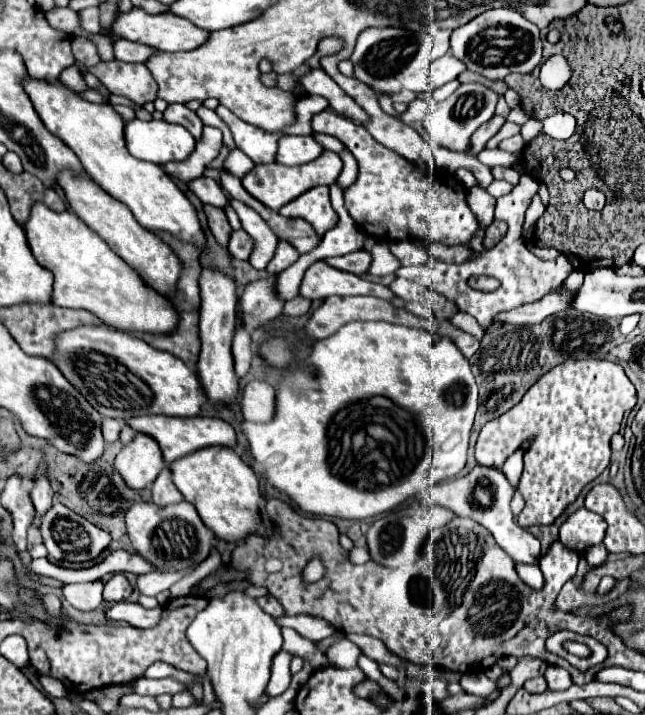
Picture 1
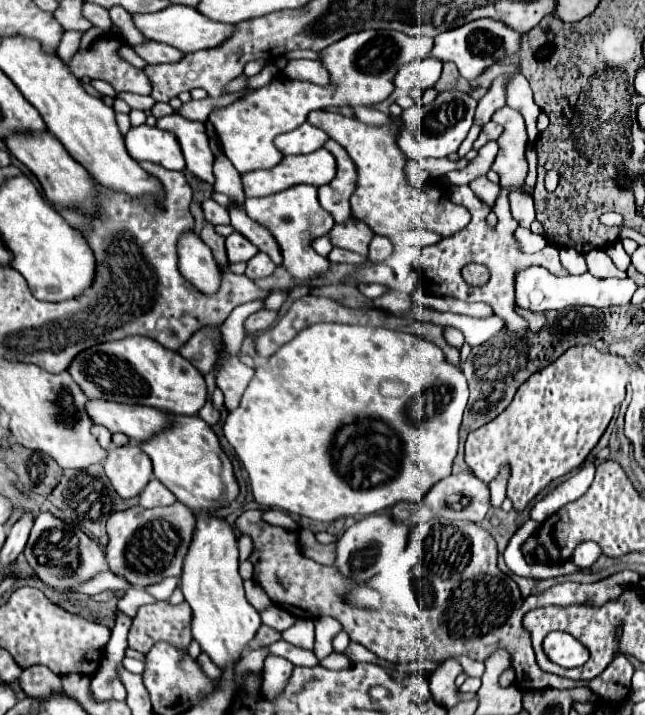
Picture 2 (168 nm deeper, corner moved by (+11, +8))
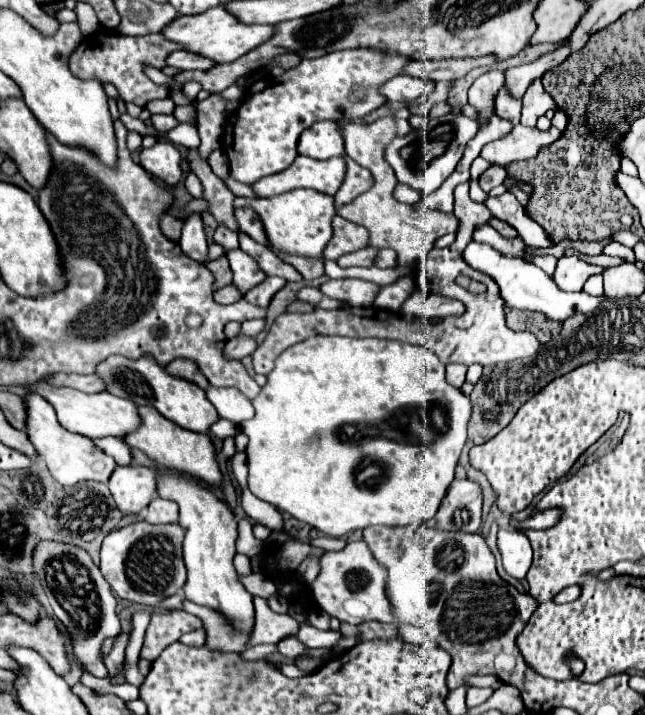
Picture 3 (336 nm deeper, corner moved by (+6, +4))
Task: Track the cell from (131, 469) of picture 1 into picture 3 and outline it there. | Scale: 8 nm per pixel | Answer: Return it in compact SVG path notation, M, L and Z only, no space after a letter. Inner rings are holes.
M117 466L109 480L109 490L123 514L139 514L155 498L155 470L145 466Z

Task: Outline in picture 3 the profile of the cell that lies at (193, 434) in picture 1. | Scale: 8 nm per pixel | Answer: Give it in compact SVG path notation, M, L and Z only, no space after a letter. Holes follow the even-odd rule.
M45 380L27 384L27 392L37 392L39 396L45 396L45 400L49 400L49 404L53 404L59 424L63 428L67 428L69 432L87 436L91 440L103 438L103 436L123 438L125 434L133 432L141 424L141 418L137 414L137 406L131 400L113 396L111 392L85 394L85 392L73 390L73 388L51 388L51 384L45 384Z

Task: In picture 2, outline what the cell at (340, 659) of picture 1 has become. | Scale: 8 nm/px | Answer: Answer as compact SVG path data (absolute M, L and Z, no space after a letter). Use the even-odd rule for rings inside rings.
M328 616L316 618L316 620L314 620L314 626L315 643L313 651L316 652L316 658L318 658L318 660L324 660L328 654L334 652L332 640L334 640L334 636L342 630L342 626L340 626L338 620L328 618Z

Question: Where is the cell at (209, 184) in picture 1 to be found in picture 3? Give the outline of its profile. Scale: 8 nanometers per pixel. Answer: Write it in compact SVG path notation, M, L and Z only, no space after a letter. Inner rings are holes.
M219 226L219 228L215 230L213 240L215 240L219 246L223 246L225 254L231 252L231 250L235 250L235 248L239 248L239 238L237 238L237 234L235 234L235 232L229 232L225 226Z

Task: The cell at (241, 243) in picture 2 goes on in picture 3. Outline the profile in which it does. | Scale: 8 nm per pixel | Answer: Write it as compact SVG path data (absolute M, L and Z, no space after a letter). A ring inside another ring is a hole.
M233 250L233 252L229 252L227 258L229 258L231 270L233 270L233 286L241 292L241 296L245 296L245 292L249 292L249 288L255 288L257 282L261 282L261 278L265 278L265 274L257 266L257 262L243 250Z

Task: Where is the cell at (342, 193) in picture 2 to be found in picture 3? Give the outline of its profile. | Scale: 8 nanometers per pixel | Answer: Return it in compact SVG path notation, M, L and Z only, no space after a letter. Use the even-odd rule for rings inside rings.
M345 156L345 160L347 160L347 176L345 176L345 182L341 184L339 192L335 194L335 206L343 206L343 204L351 202L353 198L367 192L373 186L373 176L369 170L365 170L363 166L359 166L357 162L353 162L347 156Z

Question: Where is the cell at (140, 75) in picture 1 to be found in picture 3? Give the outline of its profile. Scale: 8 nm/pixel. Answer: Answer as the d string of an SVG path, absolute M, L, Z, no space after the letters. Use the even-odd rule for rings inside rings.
M95 32L91 36L85 36L79 48L69 56L69 68L75 76L99 78L101 82L111 82L125 102L133 102L143 108L149 100L167 98L169 94L169 88L151 82L151 78L145 74L143 68L147 66L147 62L165 62L165 58L175 50L185 48L167 40L163 34L121 36L115 32Z

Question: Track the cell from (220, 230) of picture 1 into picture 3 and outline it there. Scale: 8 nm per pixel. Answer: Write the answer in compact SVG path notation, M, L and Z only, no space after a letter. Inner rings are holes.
M221 256L221 258L215 260L215 262L209 262L207 268L209 268L209 270L213 272L213 276L215 276L215 290L219 290L219 288L231 284L233 274L231 274L231 268L229 268L229 262L227 262L227 256Z

